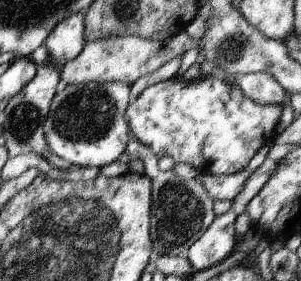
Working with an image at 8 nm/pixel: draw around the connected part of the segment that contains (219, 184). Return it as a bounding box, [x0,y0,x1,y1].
[199,148,267,200]

